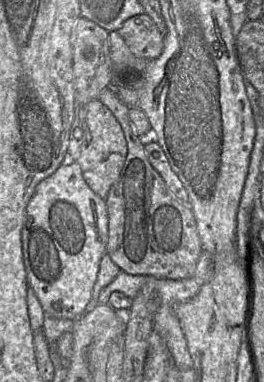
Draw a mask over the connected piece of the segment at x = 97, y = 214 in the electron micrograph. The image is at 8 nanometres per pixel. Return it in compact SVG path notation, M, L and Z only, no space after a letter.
M78 162L62 163L36 187L26 209L22 228L22 251L28 285L34 290L44 315L76 320L86 312L97 279L100 261L108 241L108 213L106 201L86 183Z

